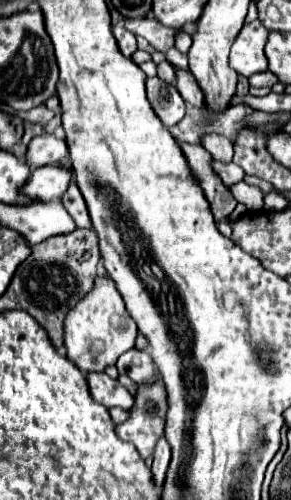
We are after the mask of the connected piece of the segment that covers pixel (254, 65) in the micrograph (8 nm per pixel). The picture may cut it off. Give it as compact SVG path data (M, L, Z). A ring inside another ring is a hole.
M260 20L244 24L230 52L230 66L246 78L258 72L266 72L268 70L268 60L264 54L266 40L268 30L262 26Z

